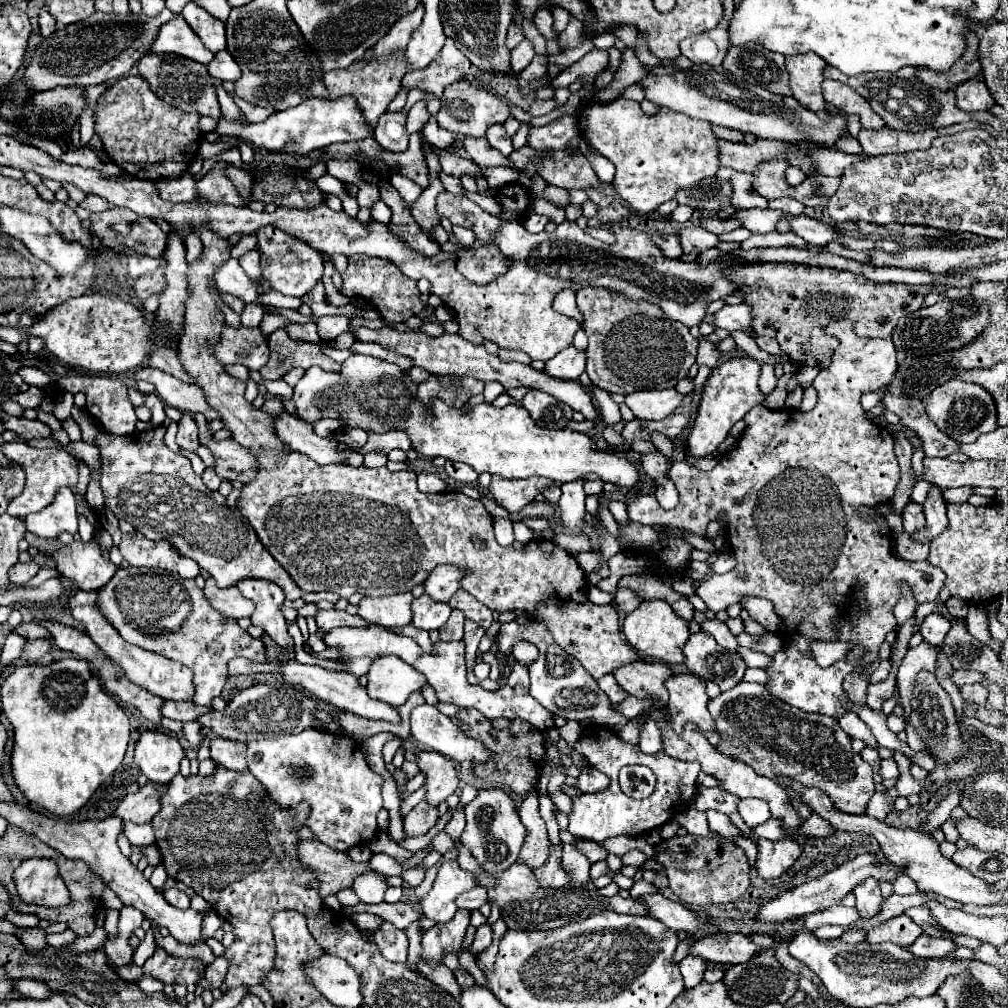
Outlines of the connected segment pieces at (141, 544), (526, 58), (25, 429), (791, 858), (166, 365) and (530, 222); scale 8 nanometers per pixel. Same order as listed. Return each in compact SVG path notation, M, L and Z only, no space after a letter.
M137 530L131 536L123 536L118 548L131 566L161 568L179 574L181 578L195 578L199 574L199 564L183 558L167 540L153 542Z
M523 40L513 52L511 52L511 68L515 74L519 74L521 70L525 70L529 66L529 62L533 60L535 50L533 44L529 40Z
M5 414L5 428L17 432L19 436L23 436L25 440L33 440L33 438L53 438L53 430L43 424L41 420L27 420L27 418L15 418Z
M761 840L757 848L757 874L763 880L775 880L783 876L803 852L801 844L795 840Z
M159 346L155 350L155 354L151 354L151 366L165 372L165 374L171 374L183 382L189 382L189 384L195 384L193 378L187 374L187 370L181 366L179 358L177 358L177 352L175 348L167 348L167 346Z
M529 214L525 220L527 220L527 222L523 224L525 230L529 230L529 232L543 232L545 224L547 224L551 218L549 218L549 216L539 216L539 214Z

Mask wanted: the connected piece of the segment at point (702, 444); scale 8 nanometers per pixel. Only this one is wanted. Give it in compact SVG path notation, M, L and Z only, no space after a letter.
M731 358L723 366L717 366L711 372L703 398L701 398L695 426L687 440L687 456L689 458L705 458L705 456L713 454L719 448L719 444L727 438L727 434L735 422L743 420L743 416L753 406L765 404L767 396L757 386L759 374L761 374L761 364L753 358Z

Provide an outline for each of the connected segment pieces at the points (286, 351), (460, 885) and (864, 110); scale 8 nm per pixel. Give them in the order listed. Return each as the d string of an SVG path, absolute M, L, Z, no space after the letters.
M275 330L269 336L267 344L269 344L269 362L259 370L261 378L265 380L283 378L293 368L307 370L311 366L319 366L329 372L341 370L341 364L325 356L319 344L297 342L285 330Z
M455 860L441 862L441 868L437 872L431 892L423 900L419 900L421 912L437 924L449 922L457 912L455 898L475 886L477 884L475 884L473 874L459 868L459 864Z
M825 80L823 82L823 96L831 106L835 106L839 110L845 110L847 114L857 114L861 118L863 128L875 128L877 130L877 128L885 126L883 118L873 112L869 102L843 82Z

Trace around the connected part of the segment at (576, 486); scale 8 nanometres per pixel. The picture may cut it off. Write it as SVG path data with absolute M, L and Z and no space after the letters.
M575 480L569 484L561 484L563 496L557 504L561 524L569 534L579 534L585 526L585 492L583 492L583 480Z

